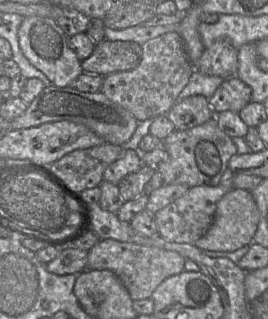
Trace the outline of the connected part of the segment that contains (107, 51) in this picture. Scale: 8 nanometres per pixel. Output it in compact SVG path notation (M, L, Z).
M108 40L96 43L93 53L81 61L83 71L106 76L136 68L142 59L142 46L134 41Z

